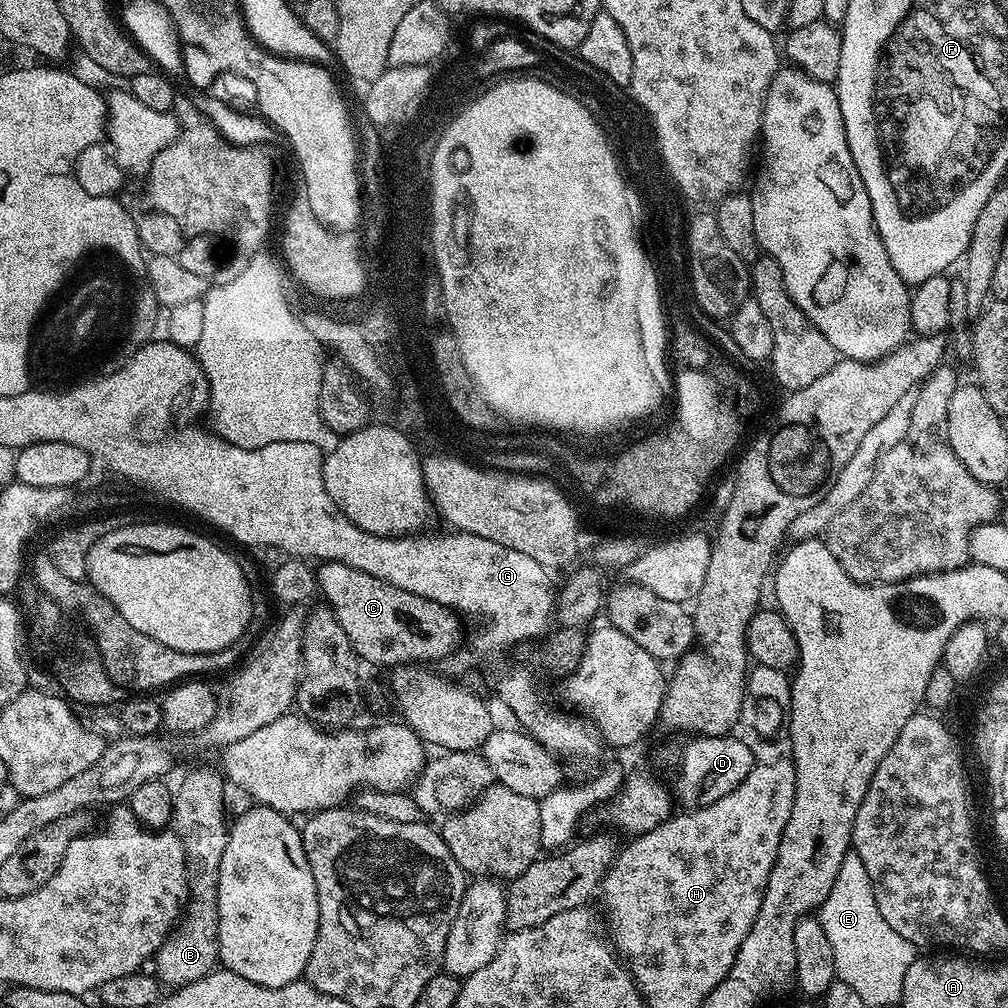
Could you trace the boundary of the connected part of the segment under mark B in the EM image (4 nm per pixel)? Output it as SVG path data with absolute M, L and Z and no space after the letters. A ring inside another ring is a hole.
M200 768L197 772L192 772L184 781L181 782L180 788L178 784L178 799L176 800L176 815L174 817L174 830L179 833L184 843L184 849L186 850L186 858L188 859L188 891L190 893L189 901L186 905L186 911L182 917L182 923L173 931L172 935L165 940L163 946L157 950L154 957L154 975L161 985L169 986L172 990L187 987L188 984L194 984L206 978L211 972L217 971L220 964L220 942L218 940L218 876L220 874L220 863L222 862L222 854L226 854L226 842L228 841L228 833L230 831L230 820L224 817L224 788L226 789L226 780L219 771L211 772L208 768Z

